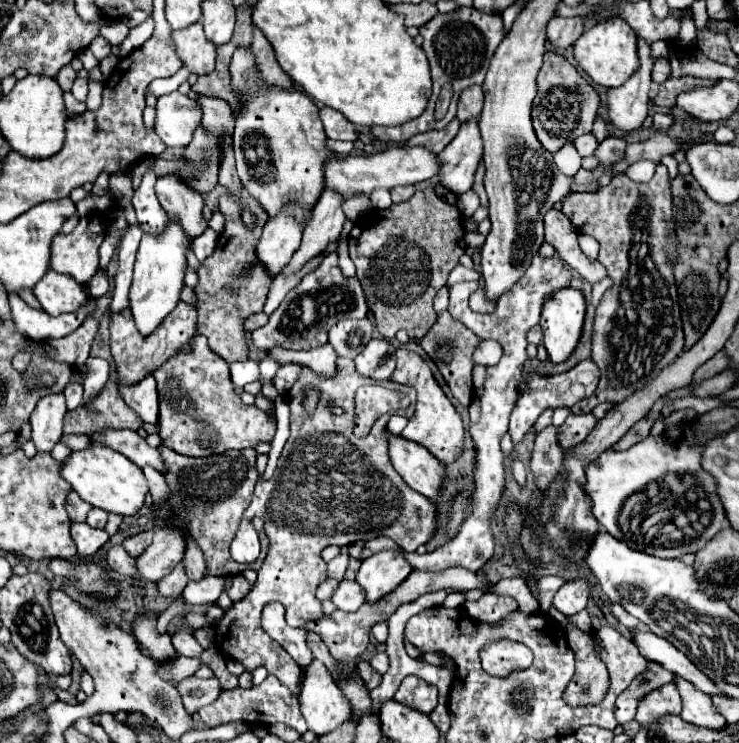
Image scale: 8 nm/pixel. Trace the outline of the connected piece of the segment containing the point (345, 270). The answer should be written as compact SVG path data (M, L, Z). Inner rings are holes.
M344 239L339 240L337 247L339 267L344 277L352 277L356 274L355 266L349 257L348 241Z

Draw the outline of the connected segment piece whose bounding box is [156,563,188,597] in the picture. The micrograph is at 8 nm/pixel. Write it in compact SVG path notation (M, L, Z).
M180 563L170 575L160 579L156 583L156 587L158 587L158 593L162 597L178 597L182 593L182 589L186 587L186 583L188 583L188 577L186 577L186 573L182 569L182 563Z

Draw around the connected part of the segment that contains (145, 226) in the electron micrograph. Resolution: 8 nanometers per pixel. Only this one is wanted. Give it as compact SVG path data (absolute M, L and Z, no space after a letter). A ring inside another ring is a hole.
M144 159L146 163L146 173L142 177L140 189L134 191L132 205L136 209L136 217L140 223L140 229L146 233L160 233L166 227L166 211L162 211L162 205L158 205L156 193L154 193L154 183L156 183L156 173L154 173L154 161L156 159ZM152 187L152 189L146 189Z

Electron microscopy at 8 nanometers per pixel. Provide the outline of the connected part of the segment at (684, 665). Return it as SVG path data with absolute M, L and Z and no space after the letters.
M642 629L636 635L636 645L640 649L640 655L652 661L658 661L662 667L666 667L672 673L678 673L680 677L686 677L688 681L698 685L698 689L702 689L704 693L722 695L722 691L714 685L714 681L710 681L684 653L680 653L674 645L670 645L662 637Z

